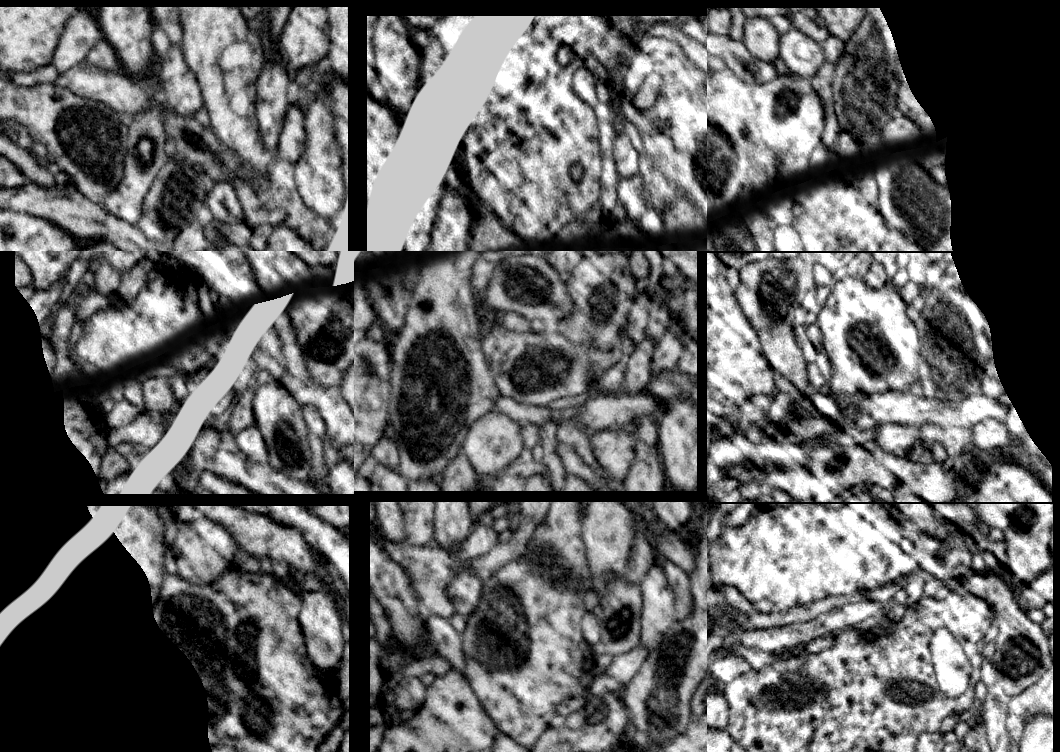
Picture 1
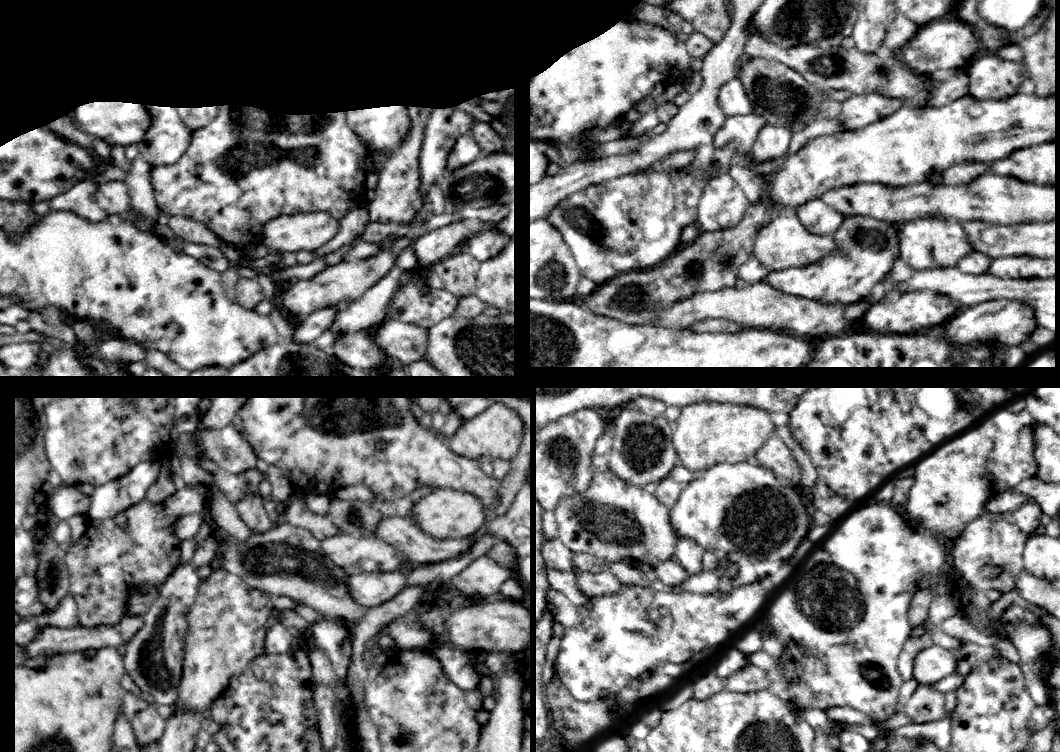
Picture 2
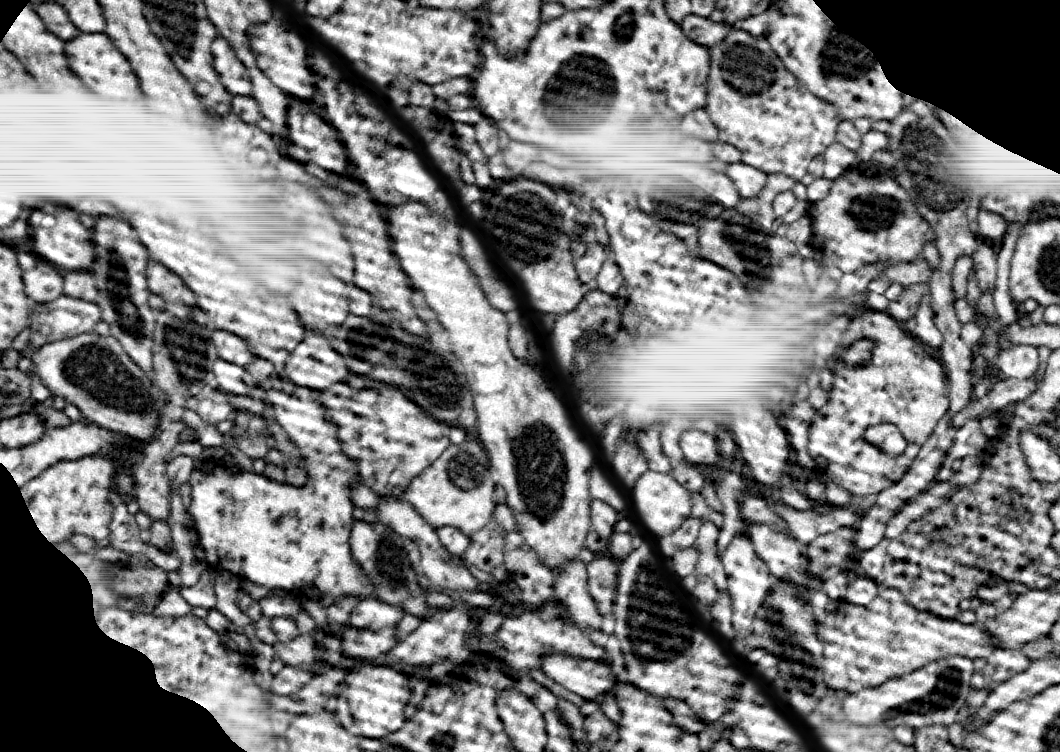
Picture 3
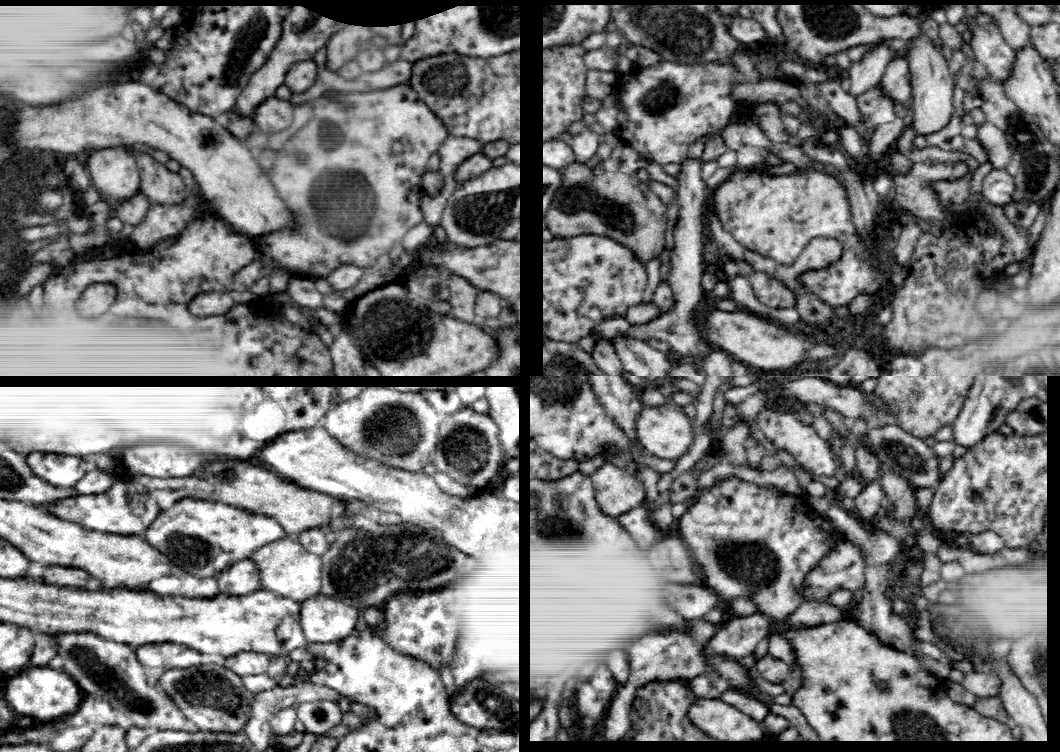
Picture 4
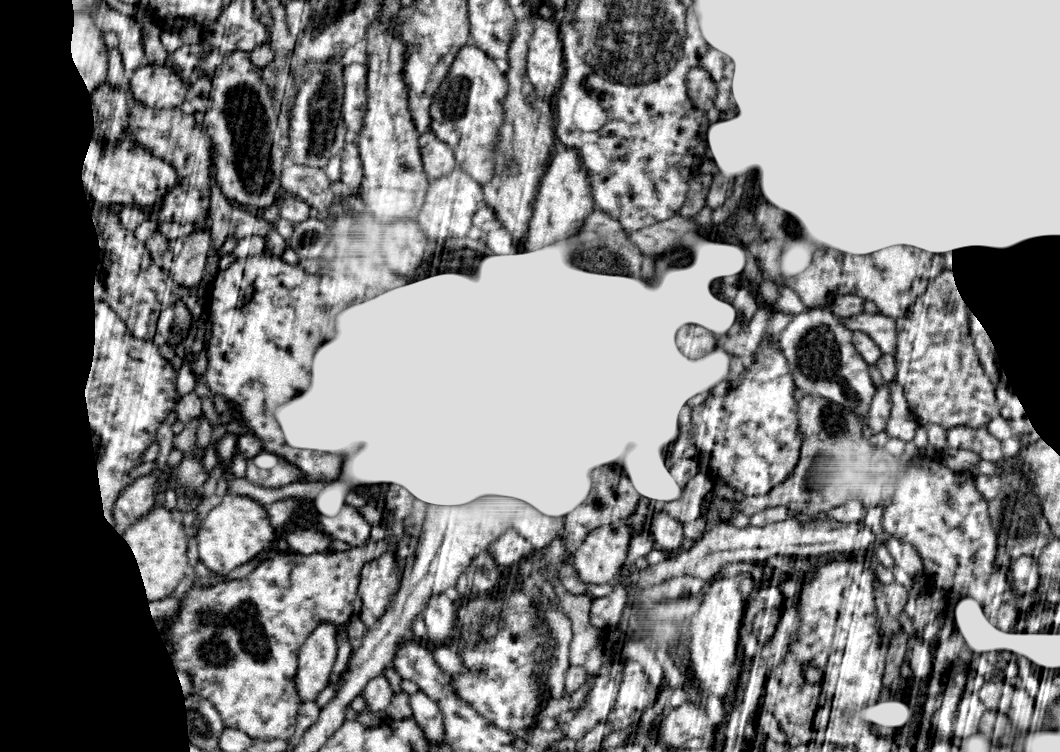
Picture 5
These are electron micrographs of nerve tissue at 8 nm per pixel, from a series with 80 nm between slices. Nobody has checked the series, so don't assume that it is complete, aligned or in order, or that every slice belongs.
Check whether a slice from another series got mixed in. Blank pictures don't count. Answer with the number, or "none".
none

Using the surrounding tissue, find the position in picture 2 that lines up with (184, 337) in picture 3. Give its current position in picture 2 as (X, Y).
(803, 105)

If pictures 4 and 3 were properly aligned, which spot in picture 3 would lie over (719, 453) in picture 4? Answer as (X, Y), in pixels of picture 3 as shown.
(676, 552)

